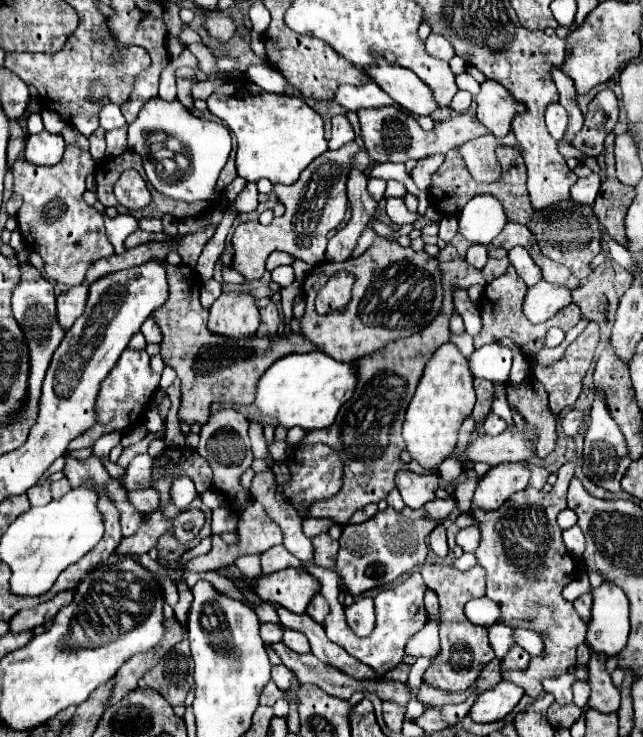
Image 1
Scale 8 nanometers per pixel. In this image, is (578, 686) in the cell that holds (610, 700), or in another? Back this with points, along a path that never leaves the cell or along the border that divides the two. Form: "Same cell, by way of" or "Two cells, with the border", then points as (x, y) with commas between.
Two cells, with the border (587, 680), (592, 688), (592, 694), (590, 696), (590, 699), (588, 700), (587, 706)

